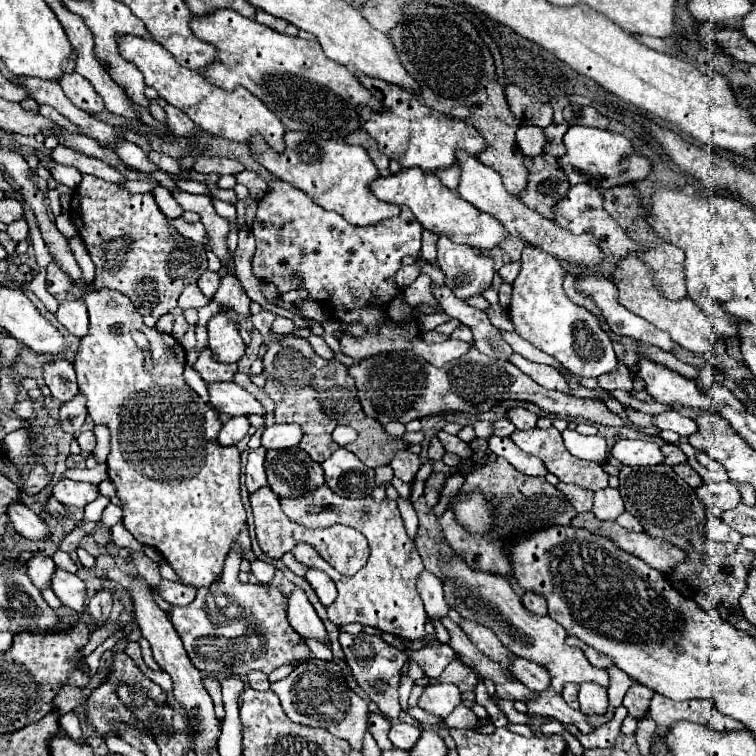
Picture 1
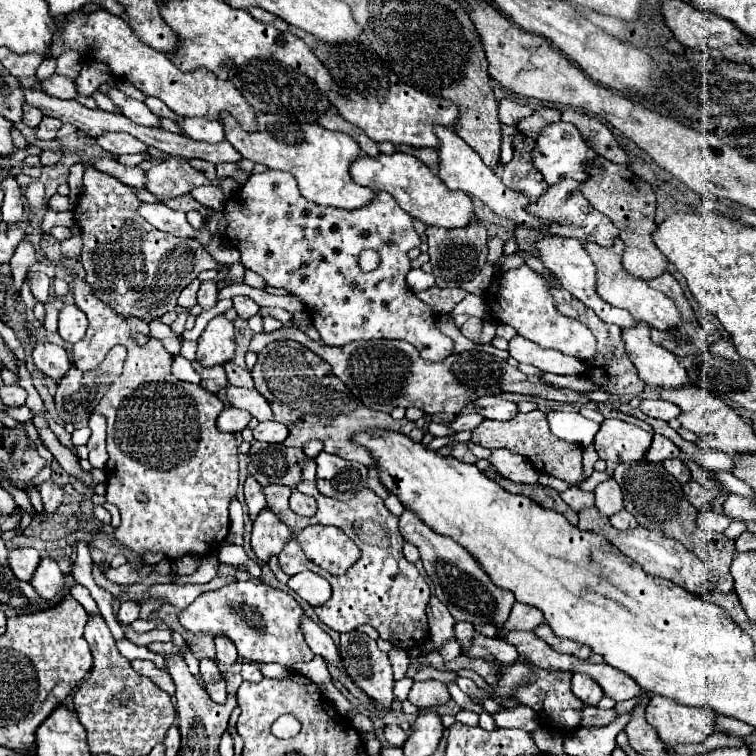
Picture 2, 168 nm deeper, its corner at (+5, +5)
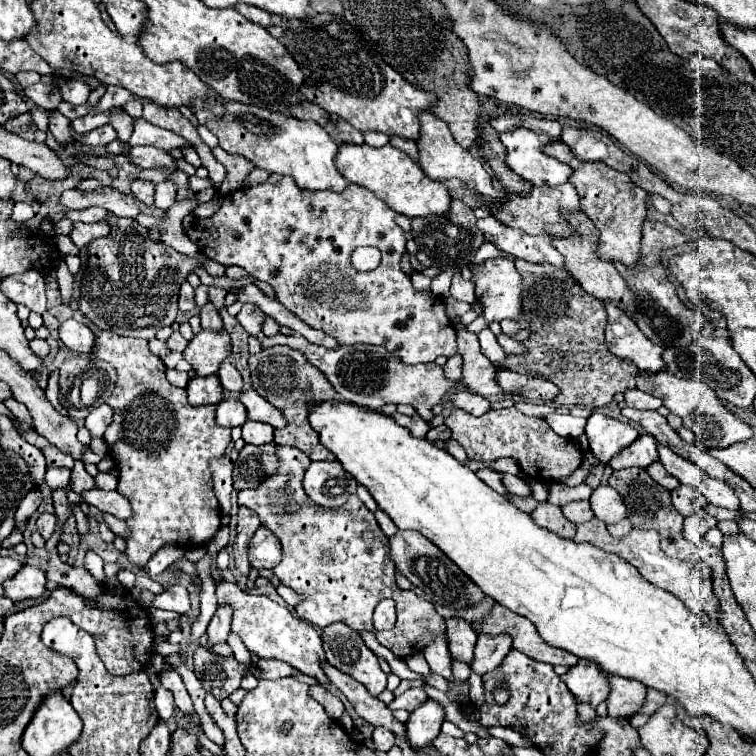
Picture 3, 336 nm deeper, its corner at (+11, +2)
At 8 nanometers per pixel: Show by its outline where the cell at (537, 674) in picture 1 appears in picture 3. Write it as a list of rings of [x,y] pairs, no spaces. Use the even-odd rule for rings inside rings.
[[[460,617],[446,619],[446,635],[448,635],[448,649],[454,659],[472,663],[472,653],[476,645],[476,633],[468,621]]]

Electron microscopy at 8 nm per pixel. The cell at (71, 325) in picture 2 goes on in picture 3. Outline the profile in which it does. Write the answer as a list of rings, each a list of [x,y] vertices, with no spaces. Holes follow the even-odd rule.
[[[68,319],[60,325],[60,341],[70,349],[70,351],[76,351],[76,353],[90,353],[94,343],[96,343],[96,335],[94,331],[76,321],[76,319]]]

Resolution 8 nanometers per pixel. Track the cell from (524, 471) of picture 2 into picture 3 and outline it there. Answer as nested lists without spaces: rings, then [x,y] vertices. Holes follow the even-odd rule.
[[[552,485],[550,487],[550,503],[562,507],[566,503],[572,503],[572,501],[580,501],[580,499],[590,499],[590,493],[592,493],[592,487],[588,485],[576,485],[576,487],[566,487],[566,485]]]

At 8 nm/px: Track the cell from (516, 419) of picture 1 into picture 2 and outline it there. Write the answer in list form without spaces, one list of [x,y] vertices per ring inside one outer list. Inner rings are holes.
[[[484,396],[478,398],[476,404],[476,412],[480,412],[484,418],[490,420],[512,420],[518,414],[518,408],[514,402],[502,400],[498,396]]]

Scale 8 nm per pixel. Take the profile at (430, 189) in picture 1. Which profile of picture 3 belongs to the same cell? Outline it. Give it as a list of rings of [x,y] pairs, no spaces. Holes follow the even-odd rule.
[[[344,143],[338,147],[336,167],[346,181],[372,191],[390,209],[394,209],[396,213],[402,213],[410,219],[424,217],[424,215],[428,217],[434,213],[448,213],[448,209],[450,209],[450,195],[448,195],[448,189],[444,187],[444,183],[428,179],[422,173],[422,169],[406,153],[400,153],[400,149],[392,147],[390,143],[384,147],[378,147],[378,149],[370,147],[366,143],[362,143],[362,145]]]

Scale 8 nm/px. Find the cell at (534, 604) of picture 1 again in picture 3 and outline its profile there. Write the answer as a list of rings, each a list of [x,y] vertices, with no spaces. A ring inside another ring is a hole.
[[[478,635],[478,643],[474,649],[474,659],[470,663],[470,669],[476,675],[484,675],[492,669],[496,669],[502,659],[508,655],[508,651],[512,649],[512,639],[510,637],[488,637],[488,635]]]

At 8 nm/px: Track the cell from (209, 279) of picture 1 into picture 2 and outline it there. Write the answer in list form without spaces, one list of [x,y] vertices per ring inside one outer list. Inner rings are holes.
[[[206,280],[200,284],[200,290],[198,290],[198,304],[202,308],[212,308],[216,304],[216,298],[218,296],[218,288],[216,288],[216,280]]]

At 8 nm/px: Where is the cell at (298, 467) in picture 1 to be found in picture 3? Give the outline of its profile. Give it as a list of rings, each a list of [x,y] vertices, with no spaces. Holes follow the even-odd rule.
[[[274,443],[266,445],[244,445],[238,453],[238,459],[234,463],[232,479],[234,479],[234,489],[256,489],[270,473],[278,469],[276,461],[276,451]]]

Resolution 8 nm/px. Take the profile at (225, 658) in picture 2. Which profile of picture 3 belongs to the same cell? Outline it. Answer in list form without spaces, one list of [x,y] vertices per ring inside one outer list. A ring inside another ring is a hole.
[[[218,605],[214,617],[210,619],[210,625],[208,625],[208,639],[212,643],[226,641],[226,637],[230,633],[230,619],[232,619],[230,605]]]

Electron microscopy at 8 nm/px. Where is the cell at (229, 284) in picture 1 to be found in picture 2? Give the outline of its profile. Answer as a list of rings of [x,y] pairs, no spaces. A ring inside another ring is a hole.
[[[234,296],[232,302],[234,302],[234,310],[244,320],[248,320],[254,314],[258,314],[258,304],[252,298],[248,298],[248,296]]]

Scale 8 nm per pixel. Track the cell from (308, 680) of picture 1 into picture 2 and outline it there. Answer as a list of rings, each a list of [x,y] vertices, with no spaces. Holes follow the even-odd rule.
[[[262,664],[262,674],[266,676],[266,678],[282,678],[282,680],[286,680],[286,678],[290,678],[290,676],[296,676],[296,672],[292,672],[290,668],[286,668],[286,666],[278,666],[278,664]]]

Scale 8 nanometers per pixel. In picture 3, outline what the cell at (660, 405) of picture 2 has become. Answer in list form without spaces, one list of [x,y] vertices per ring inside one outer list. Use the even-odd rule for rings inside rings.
[[[626,389],[624,401],[628,407],[634,407],[634,409],[658,409],[662,405],[658,397],[648,395],[646,391],[640,391],[640,389]]]

